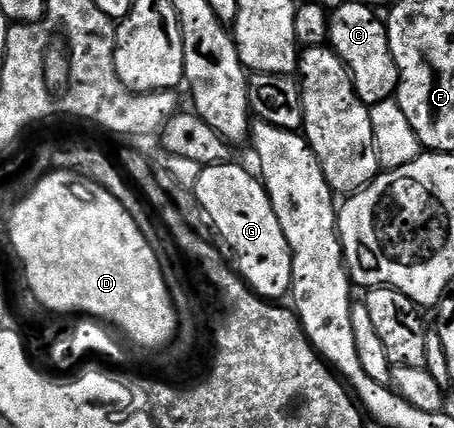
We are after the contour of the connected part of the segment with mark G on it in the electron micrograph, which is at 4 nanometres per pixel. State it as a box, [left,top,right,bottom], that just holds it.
[193,165,293,300]

